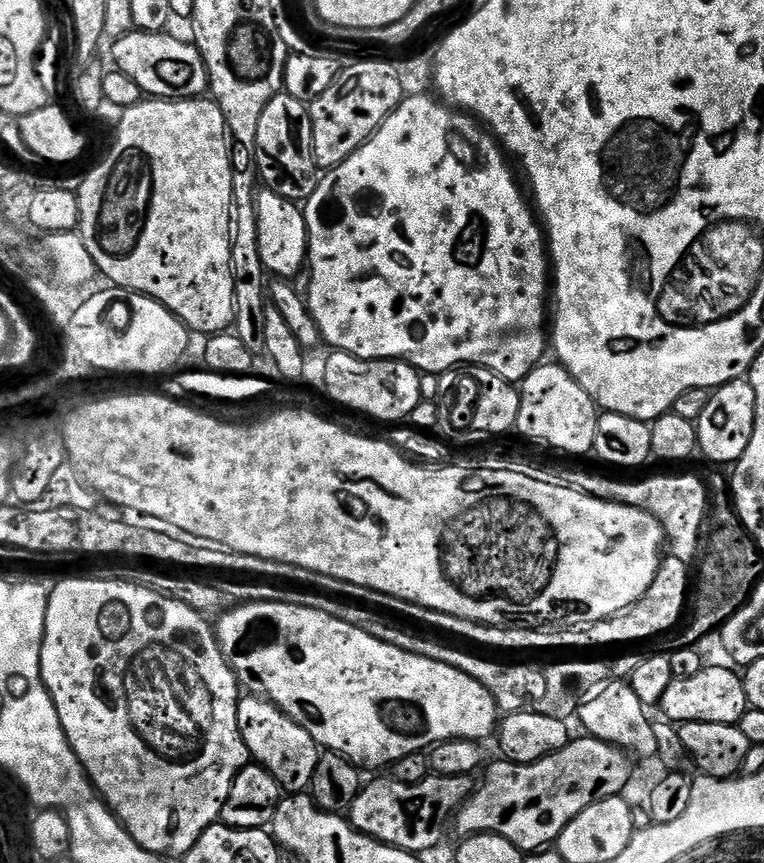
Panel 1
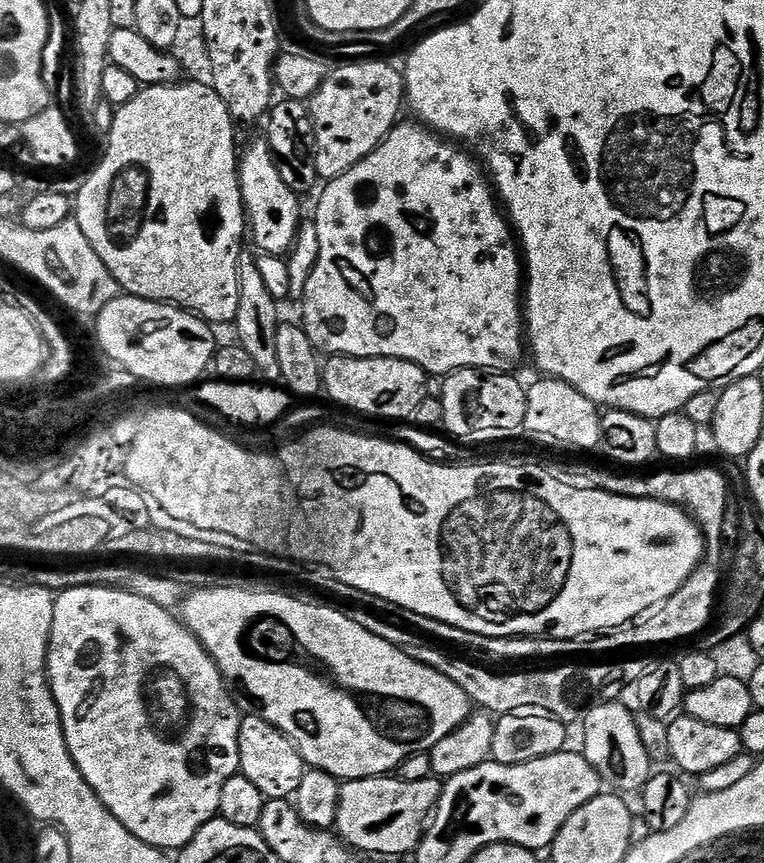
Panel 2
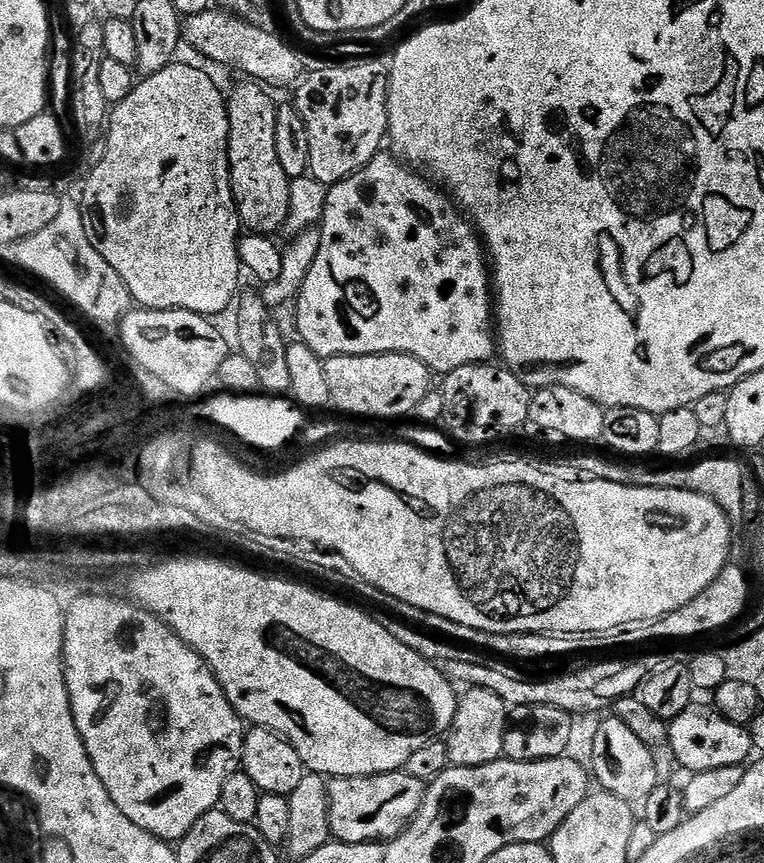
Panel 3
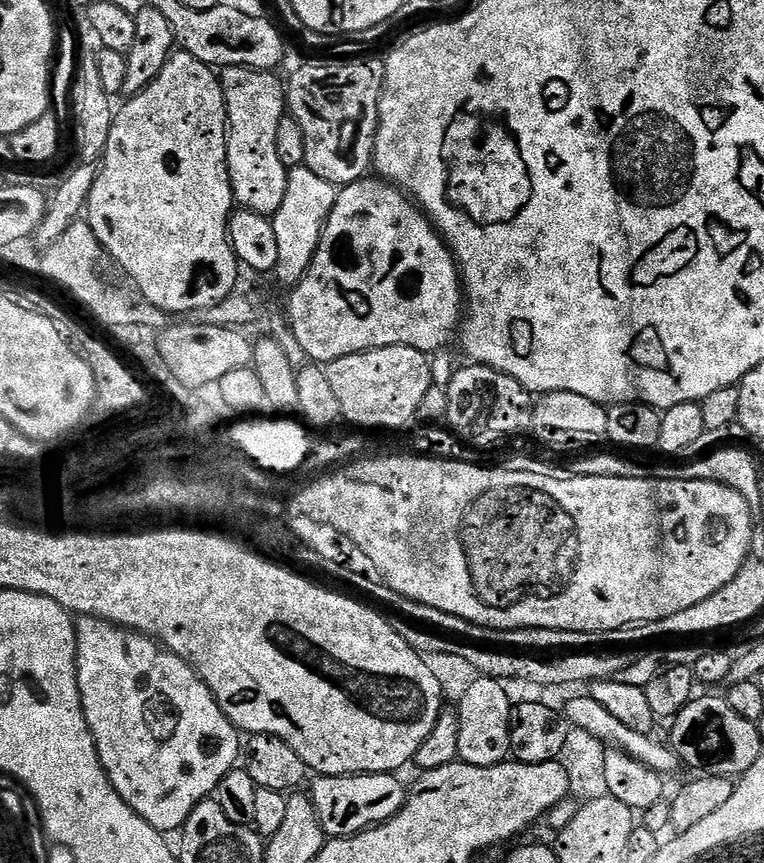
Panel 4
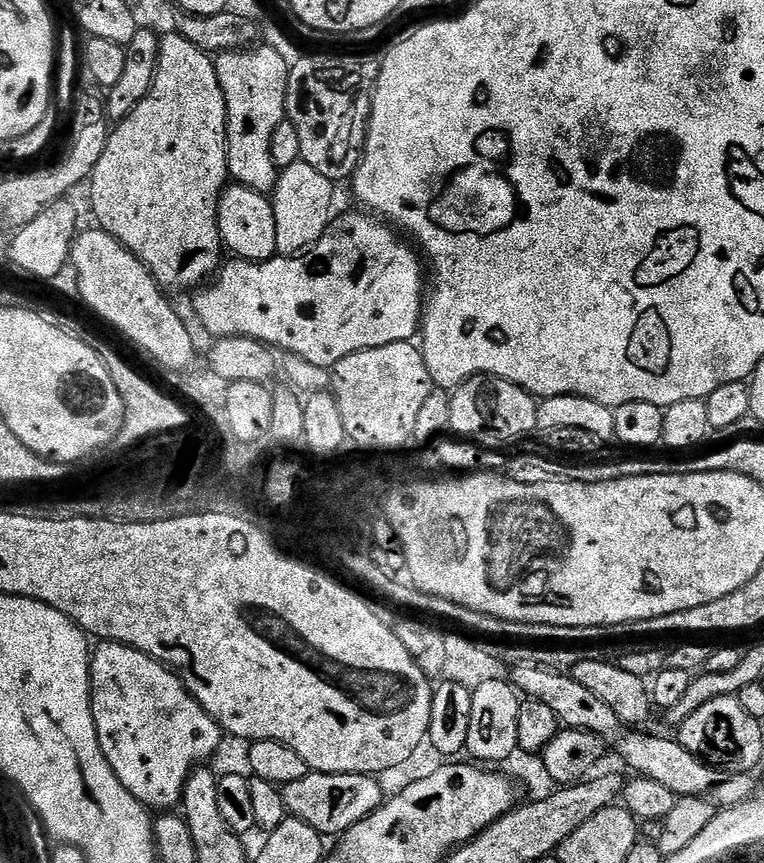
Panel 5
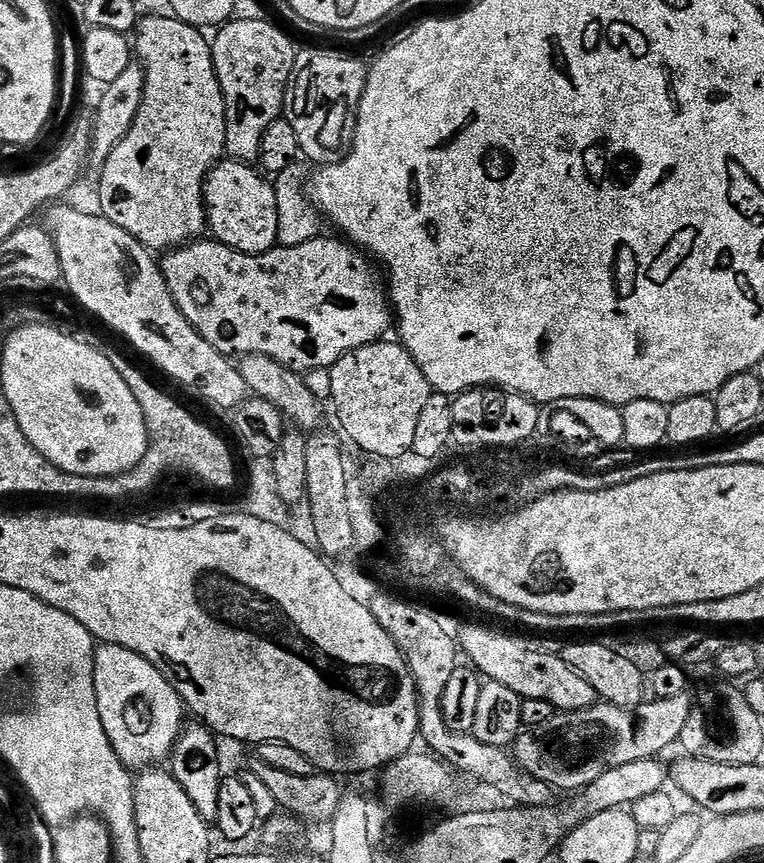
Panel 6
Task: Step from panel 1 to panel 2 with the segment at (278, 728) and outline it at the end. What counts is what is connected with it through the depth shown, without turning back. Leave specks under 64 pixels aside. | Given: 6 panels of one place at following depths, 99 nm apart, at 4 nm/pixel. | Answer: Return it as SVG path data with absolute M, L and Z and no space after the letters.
M248 714L240 721L238 730L238 754L240 755L239 775L250 778L258 790L262 790L265 800L292 800L302 783L306 765L302 754L282 730L270 726L266 718Z

